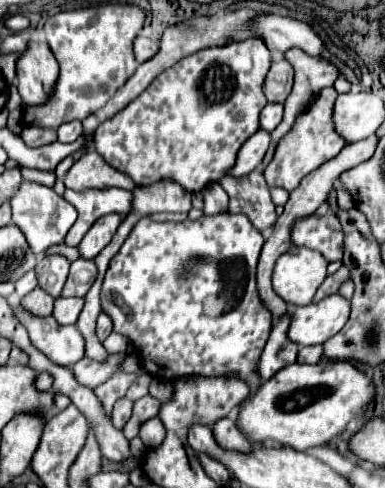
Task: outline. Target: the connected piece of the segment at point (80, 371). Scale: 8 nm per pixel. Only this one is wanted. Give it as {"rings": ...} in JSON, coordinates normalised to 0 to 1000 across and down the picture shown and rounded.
{"rings":[[[281,725],[281,734],[270,742],[213,734],[208,742],[192,746],[187,758],[197,766],[197,779],[208,779],[208,787],[218,787],[229,795],[249,795],[255,787],[275,783],[317,754],[322,734],[327,734],[327,725]]]}

